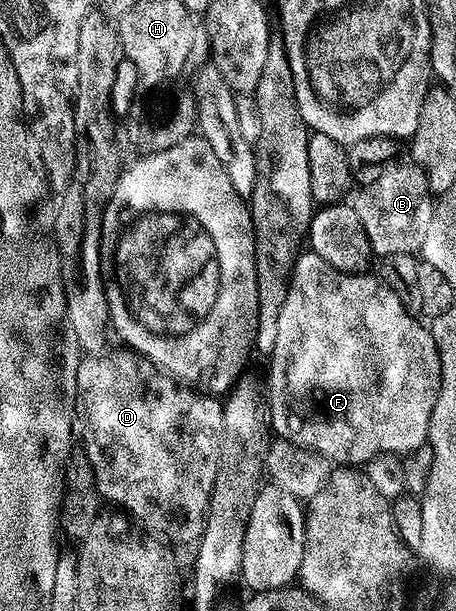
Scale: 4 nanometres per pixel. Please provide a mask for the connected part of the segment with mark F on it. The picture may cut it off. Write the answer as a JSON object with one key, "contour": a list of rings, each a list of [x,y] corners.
{"contour":[[[301,251],[296,255],[296,261],[293,265],[292,277],[289,280],[289,290],[287,291],[287,297],[283,302],[283,309],[279,313],[279,323],[276,328],[275,347],[273,352],[268,354],[267,361],[269,361],[269,389],[267,385],[267,416],[272,429],[272,432],[276,434],[280,440],[290,441],[303,447],[304,449],[310,449],[315,451],[319,455],[323,455],[328,459],[330,463],[337,467],[361,467],[365,462],[373,457],[376,453],[396,453],[398,455],[404,455],[406,453],[412,453],[414,449],[418,449],[419,446],[426,444],[429,436],[429,424],[431,423],[431,413],[433,404],[436,401],[437,391],[440,389],[440,359],[439,351],[436,349],[435,339],[432,337],[430,330],[425,325],[421,326],[422,322],[418,320],[416,316],[410,310],[403,307],[403,303],[399,303],[399,295],[395,295],[395,291],[391,291],[391,287],[387,287],[381,282],[380,276],[373,275],[369,277],[368,272],[364,273],[344,273],[339,271],[335,267],[331,267],[331,263],[327,263],[327,259],[319,259],[319,255],[315,255],[312,251]]]}

